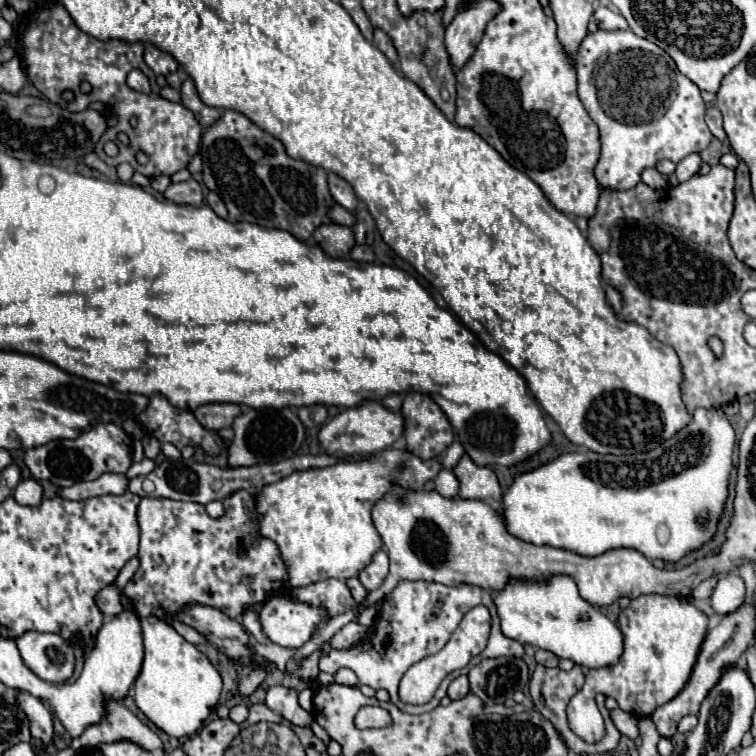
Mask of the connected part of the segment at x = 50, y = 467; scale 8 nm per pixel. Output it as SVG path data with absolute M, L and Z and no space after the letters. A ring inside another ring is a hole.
M96 425L90 431L84 431L76 439L58 439L46 445L28 449L24 453L24 463L38 481L52 481L58 487L72 487L80 481L94 481L104 473L126 473L132 455L130 455L130 437L120 425Z

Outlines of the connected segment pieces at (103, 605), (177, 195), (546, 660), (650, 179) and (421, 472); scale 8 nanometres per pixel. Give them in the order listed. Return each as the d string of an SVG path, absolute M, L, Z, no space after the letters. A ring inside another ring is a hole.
M108 585L96 595L96 605L100 607L106 619L112 619L124 611L120 597L122 597L122 591L116 585Z
M194 179L182 181L182 183L170 183L170 187L164 191L164 197L168 201L180 203L180 205L192 205L192 207L200 207L204 199L202 189Z
M538 649L536 651L536 661L544 667L558 667L558 657L550 651L544 651L544 649Z
M646 169L642 173L642 181L650 187L650 189L664 189L668 187L668 181L664 175L660 175L656 169Z
M382 451L366 461L350 461L350 463L336 463L332 467L324 469L310 469L292 473L272 485L264 485L260 491L254 493L254 507L260 521L260 537L272 539L278 549L280 557L286 565L288 577L282 581L288 589L306 587L316 581L324 579L350 579L356 577L364 565L372 559L372 555L382 547L382 539L376 533L372 525L372 505L382 499L392 483L398 479L400 485L408 489L422 489L422 485L430 479L434 479L442 471L442 461L438 457L434 459L420 459L416 455L410 455L408 451ZM404 463L404 469L398 469L398 465Z

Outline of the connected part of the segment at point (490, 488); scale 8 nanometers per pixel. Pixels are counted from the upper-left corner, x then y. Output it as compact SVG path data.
M464 455L458 465L452 469L456 479L460 481L458 495L462 499L502 499L502 487L498 483L496 473L490 467L476 465L470 455Z

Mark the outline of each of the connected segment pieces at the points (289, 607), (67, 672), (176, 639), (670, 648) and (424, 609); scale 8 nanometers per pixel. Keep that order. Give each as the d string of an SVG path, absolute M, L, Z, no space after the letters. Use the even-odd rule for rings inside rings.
M272 595L262 603L258 615L272 643L294 649L308 643L308 639L328 623L324 607L314 607L288 595Z
M28 631L16 639L22 661L40 679L64 683L74 673L74 649L56 633Z
M148 617L142 621L144 663L134 683L134 699L138 709L170 737L194 735L212 713L220 699L222 679L216 667L192 643L184 641L168 623Z
M656 593L634 597L618 617L618 627L624 635L624 653L616 665L586 671L584 687L568 703L570 729L586 743L602 741L606 729L594 701L596 693L614 697L620 709L636 717L650 717L660 705L672 701L692 675L692 667L706 639L706 625L706 613L694 607L686 597L664 597Z
M400 581L384 599L382 599L382 609L380 609L380 615L378 615L378 621L374 625L374 635L358 645L358 647L352 647L352 649L346 649L346 651L338 651L338 649L330 649L328 653L322 653L320 655L320 661L318 661L318 667L320 671L326 671L326 673L336 673L338 669L342 667L348 667L352 669L356 675L358 675L358 681L360 685L368 685L372 687L374 691L378 689L386 689L390 693L390 701L404 713L426 713L426 711L432 711L434 707L438 707L440 699L446 697L446 689L448 685L460 677L460 675L468 675L468 669L472 665L476 665L478 661L482 659L494 659L494 657L518 657L522 659L524 657L524 647L518 643L518 641L512 641L508 637L504 637L500 633L500 625L498 625L498 617L496 617L496 607L494 607L494 601L492 601L492 593L482 589L482 587L476 587L476 585L458 585L458 587L446 587L446 585L440 585L440 583L428 583L428 581ZM476 605L486 605L488 611L492 611L492 633L490 633L490 639L488 639L488 645L486 649L482 651L482 655L478 655L468 667L464 669L458 669L454 673L450 673L438 687L436 695L432 697L430 703L422 705L422 707L410 707L410 705L404 705L400 699L398 699L398 683L404 675L404 671L408 667L412 667L414 663L418 663L420 659L428 657L428 655L434 655L438 653L446 641L450 639L452 631L458 627L458 623L462 621L462 617Z

